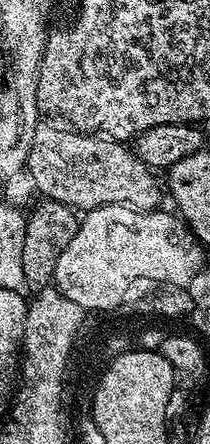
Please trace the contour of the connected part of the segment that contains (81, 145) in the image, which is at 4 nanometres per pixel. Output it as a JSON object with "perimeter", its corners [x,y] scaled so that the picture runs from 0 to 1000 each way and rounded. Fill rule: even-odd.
{"perimeter":[[[257,275],[186,277],[171,302],[152,311],[152,338],[124,358],[119,385],[143,387],[167,419],[200,430],[195,439],[214,448],[329,459],[357,473],[424,473],[500,459],[586,459],[648,475],[724,477],[767,462],[752,457],[767,455],[771,441],[781,450],[781,423],[757,399],[748,405],[733,399],[748,394],[724,381],[671,356],[643,351],[614,331],[586,329],[567,318],[381,297],[329,284],[281,284]]]}

